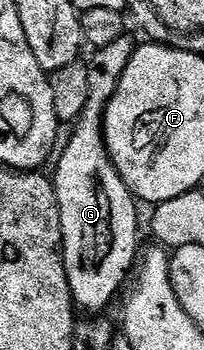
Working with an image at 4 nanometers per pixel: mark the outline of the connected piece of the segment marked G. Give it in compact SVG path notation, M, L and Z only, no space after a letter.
M123 35L120 39L112 39L105 43L99 44L98 49L90 58L85 62L88 67L88 101L84 103L84 111L82 116L78 118L77 121L73 122L72 129L74 129L74 134L70 137L70 142L66 146L63 144L61 146L60 152L57 154L58 157L58 170L52 173L52 180L54 183L54 190L58 196L58 206L60 207L60 227L62 228L62 258L64 259L64 267L66 268L66 274L68 275L68 283L70 284L70 290L74 296L75 306L79 310L87 309L87 314L98 315L103 312L102 308L113 299L118 293L118 288L126 281L126 272L130 268L135 268L136 262L140 257L140 249L138 253L138 209L139 206L136 204L136 198L133 193L131 193L130 188L124 183L124 179L120 179L120 175L116 171L116 167L112 163L112 159L108 155L106 150L106 136L102 134L102 119L106 114L106 104L112 99L112 95L116 91L116 87L120 83L120 79L124 75L124 71L128 67L128 63L132 59L136 48L136 41L130 38L130 35Z

